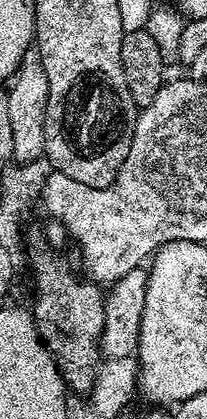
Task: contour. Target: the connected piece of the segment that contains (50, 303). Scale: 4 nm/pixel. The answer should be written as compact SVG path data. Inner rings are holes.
M52 257L46 263L41 274L40 293L31 315L33 323L39 327L50 348L54 349L62 380L75 390L90 388L99 361L101 352L96 346L100 321L99 296L99 289L94 282L79 279Z

